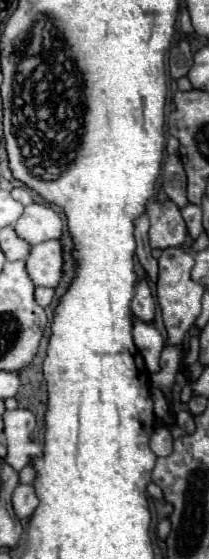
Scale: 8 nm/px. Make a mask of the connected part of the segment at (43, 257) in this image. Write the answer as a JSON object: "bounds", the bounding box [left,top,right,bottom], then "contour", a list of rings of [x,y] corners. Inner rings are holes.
{"bounds":[27,240,63,286],"contour":[[[47,240],[33,246],[27,258],[27,272],[37,286],[57,286],[63,278],[61,240]]]}

